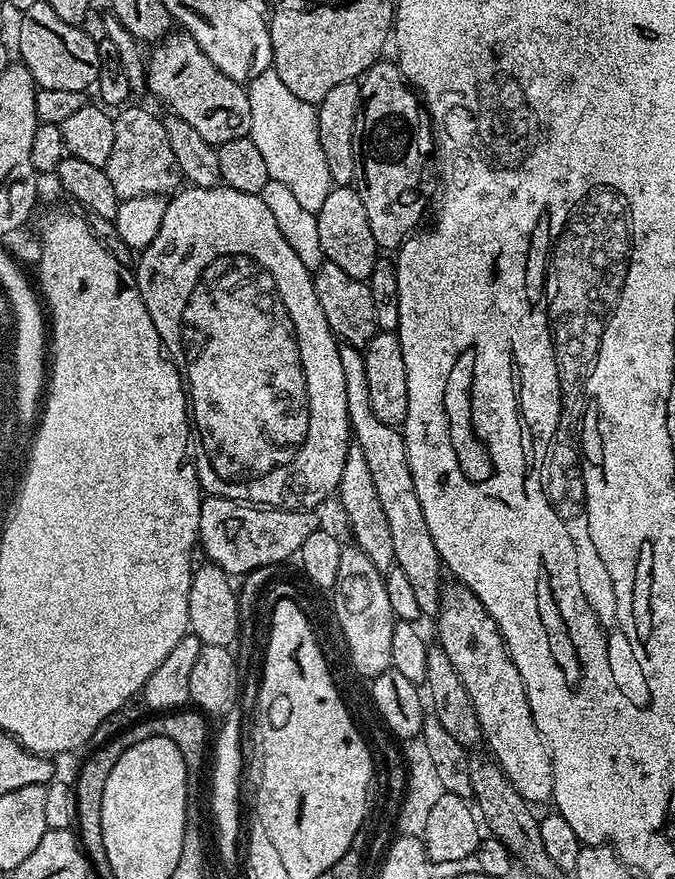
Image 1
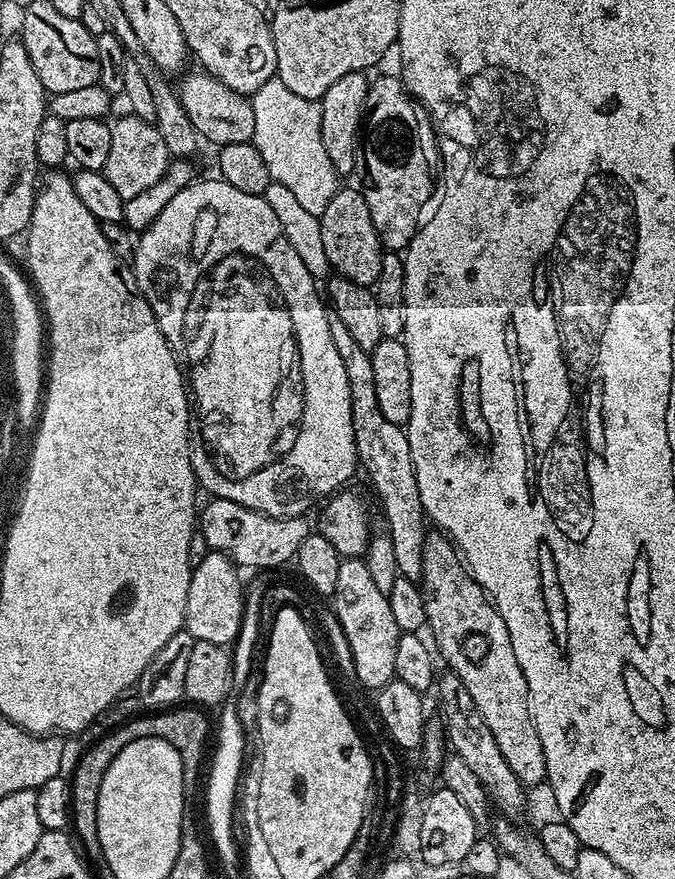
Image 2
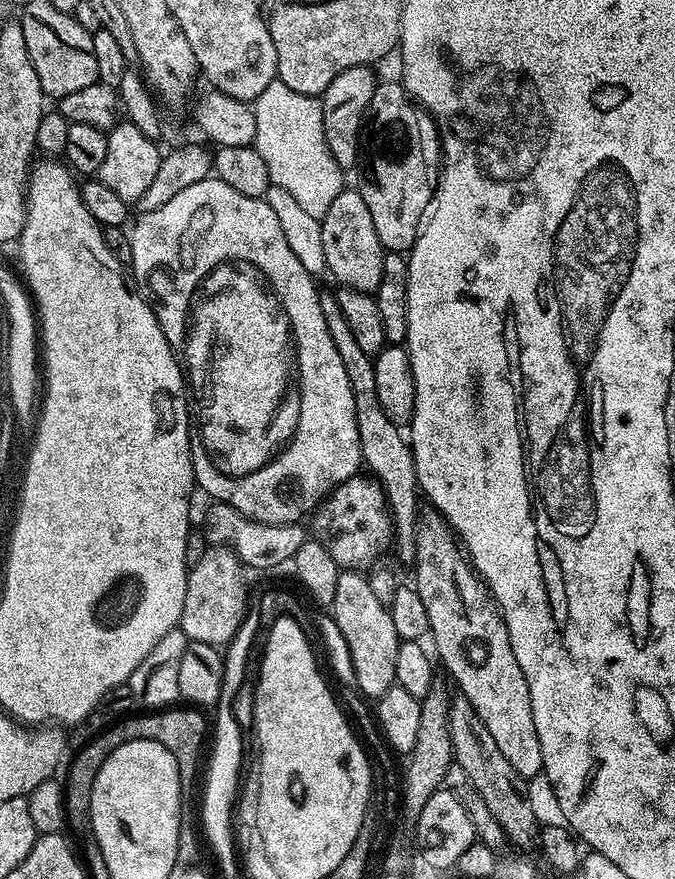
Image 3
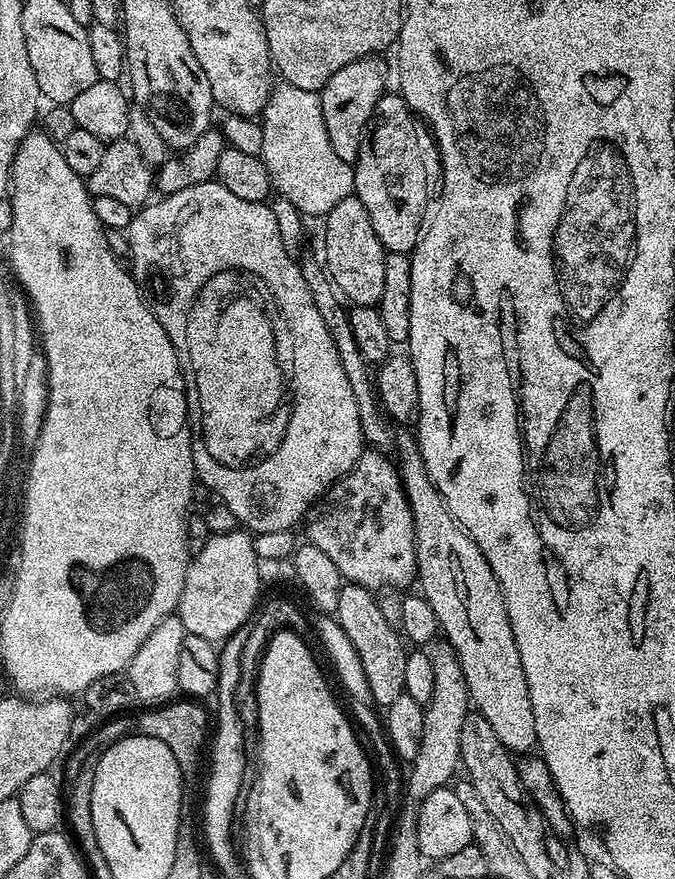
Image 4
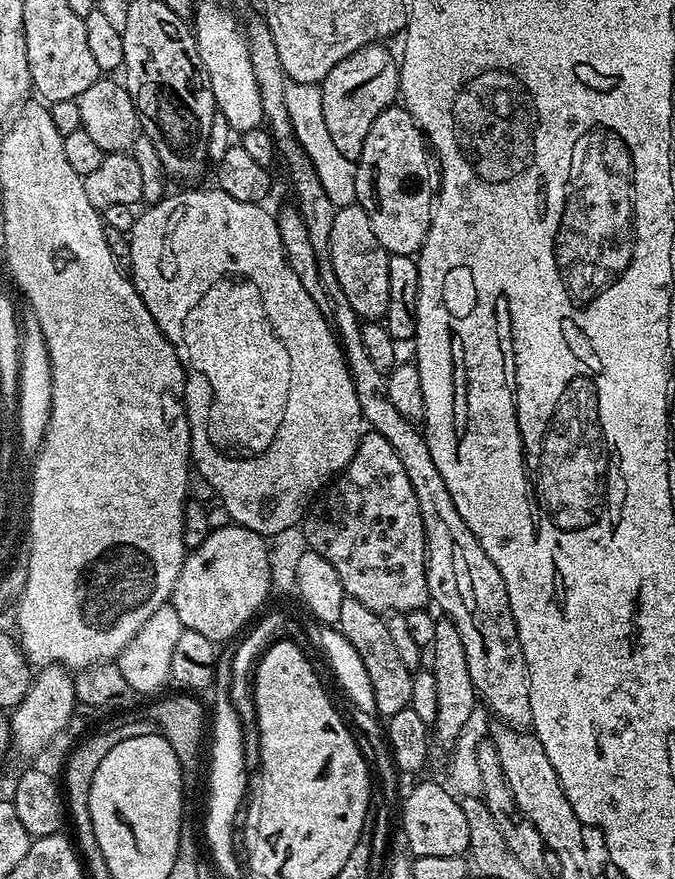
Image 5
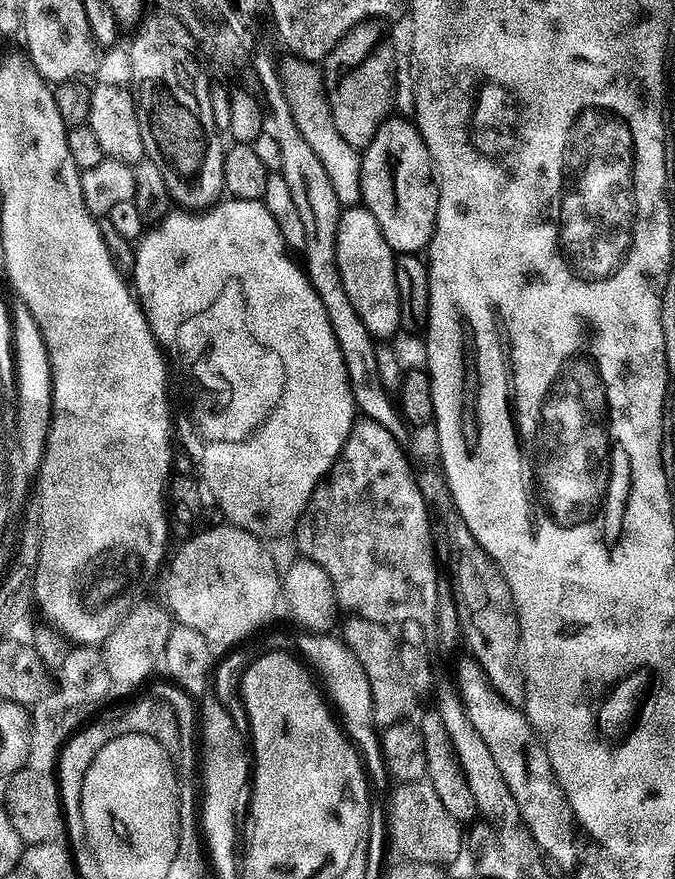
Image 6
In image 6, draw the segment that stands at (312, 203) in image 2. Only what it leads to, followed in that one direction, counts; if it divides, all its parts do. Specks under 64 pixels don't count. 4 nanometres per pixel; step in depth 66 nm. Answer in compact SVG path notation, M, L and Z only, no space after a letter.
M288 58L279 65L280 81L286 94L286 102L290 102L290 114L294 114L294 122L298 122L298 130L302 130L302 138L310 142L310 150L318 154L322 166L326 166L326 175L330 178L330 186L334 186L334 194L338 194L338 202L342 206L356 206L361 203L360 195L360 158L361 153L351 148L334 130L334 120L330 118L330 102L324 89L324 73L313 63L299 58Z

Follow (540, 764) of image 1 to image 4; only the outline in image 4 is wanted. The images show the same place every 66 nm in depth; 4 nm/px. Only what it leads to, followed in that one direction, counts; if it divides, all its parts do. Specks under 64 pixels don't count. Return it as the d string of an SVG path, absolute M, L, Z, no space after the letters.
M408 430L397 431L394 436L395 448L400 458L398 471L404 482L404 493L414 518L419 595L424 596L426 602L430 602L434 609L434 618L438 618L440 623L443 639L457 652L475 711L479 712L482 718L486 718L486 722L490 722L494 734L498 734L498 742L502 742L502 746L506 746L509 752L531 753L537 747L534 706L530 702L526 670L522 670L522 658L518 658L518 642L514 642L514 630L510 626L510 614L506 610L498 578L494 578L494 570L490 570L490 562L486 562L474 538L470 538L470 534L456 521L454 514L450 514L438 486L434 486L426 470L426 462L422 462L420 446L416 443L415 435Z

